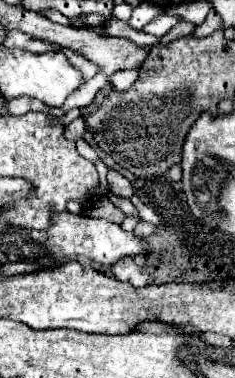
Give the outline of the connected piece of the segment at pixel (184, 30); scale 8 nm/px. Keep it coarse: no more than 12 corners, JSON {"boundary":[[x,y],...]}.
{"boundary":[[176,24],[166,36],[162,36],[162,46],[186,36],[188,24]]}

